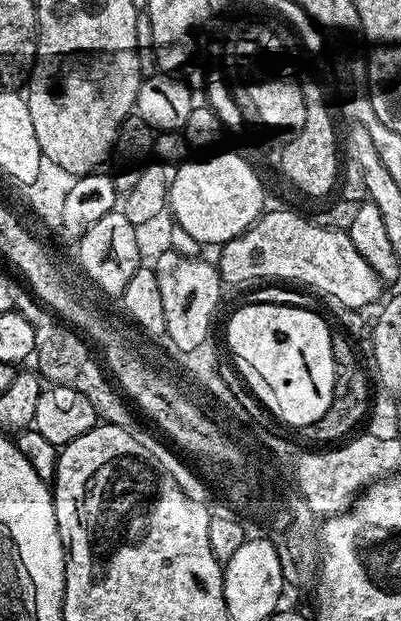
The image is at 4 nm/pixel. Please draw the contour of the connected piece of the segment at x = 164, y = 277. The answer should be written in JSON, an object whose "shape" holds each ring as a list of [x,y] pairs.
{"shape":[[[164,249],[154,262],[158,290],[162,293],[162,305],[166,308],[166,335],[172,338],[173,345],[180,353],[209,342],[208,330],[212,327],[212,318],[220,303],[220,272],[215,262],[207,263],[205,259]]]}

